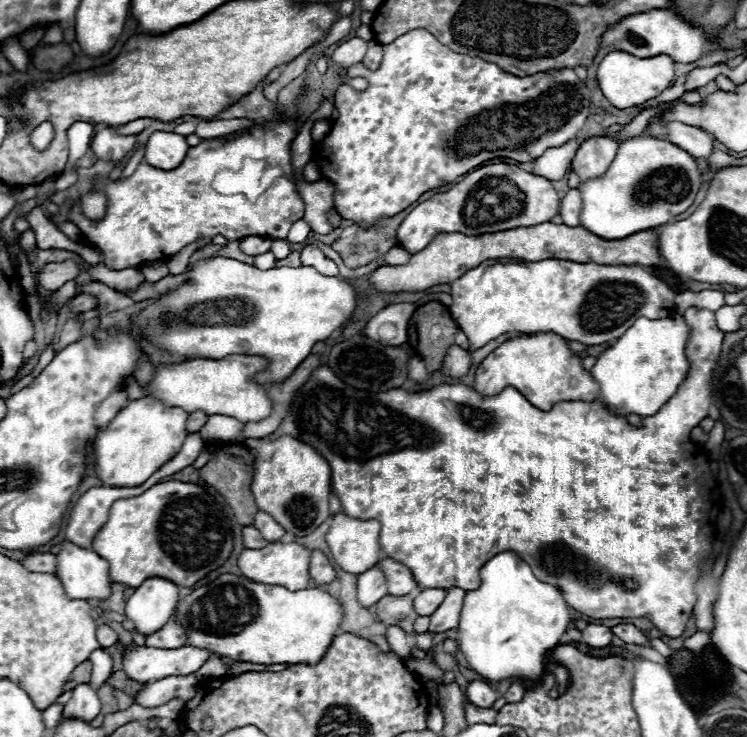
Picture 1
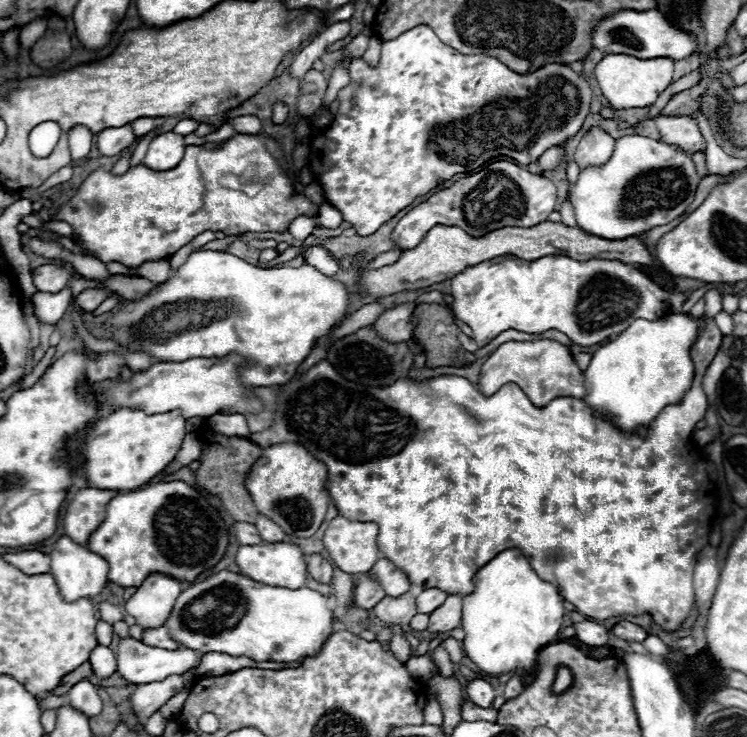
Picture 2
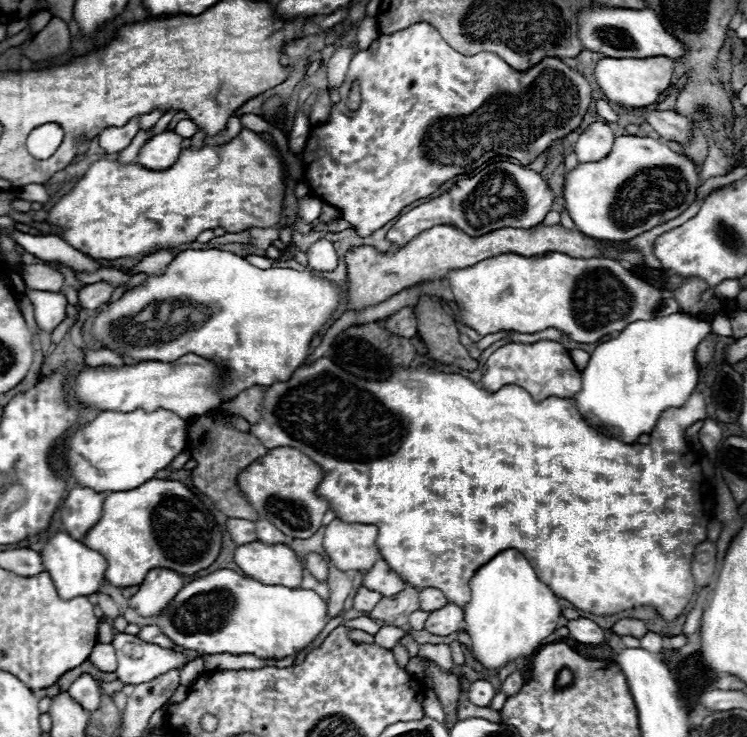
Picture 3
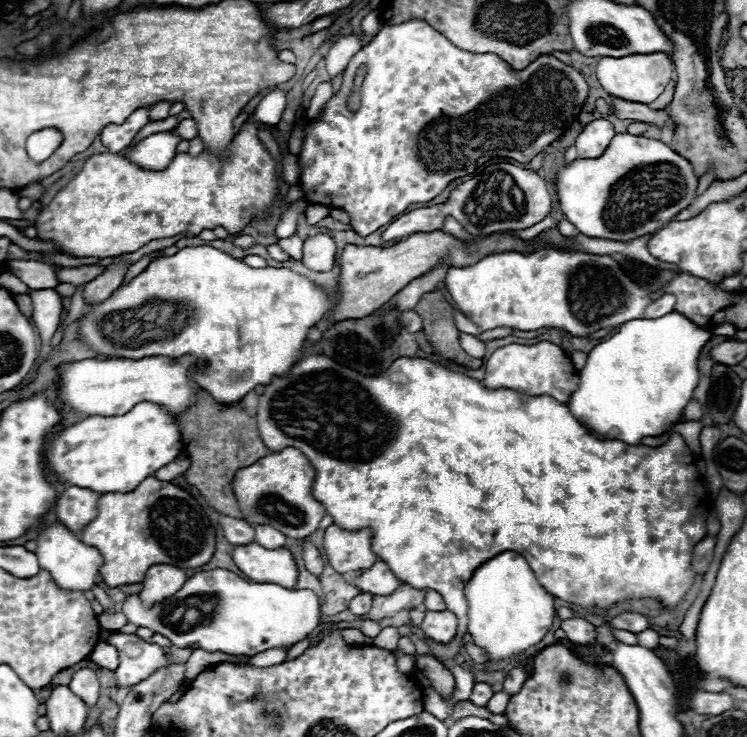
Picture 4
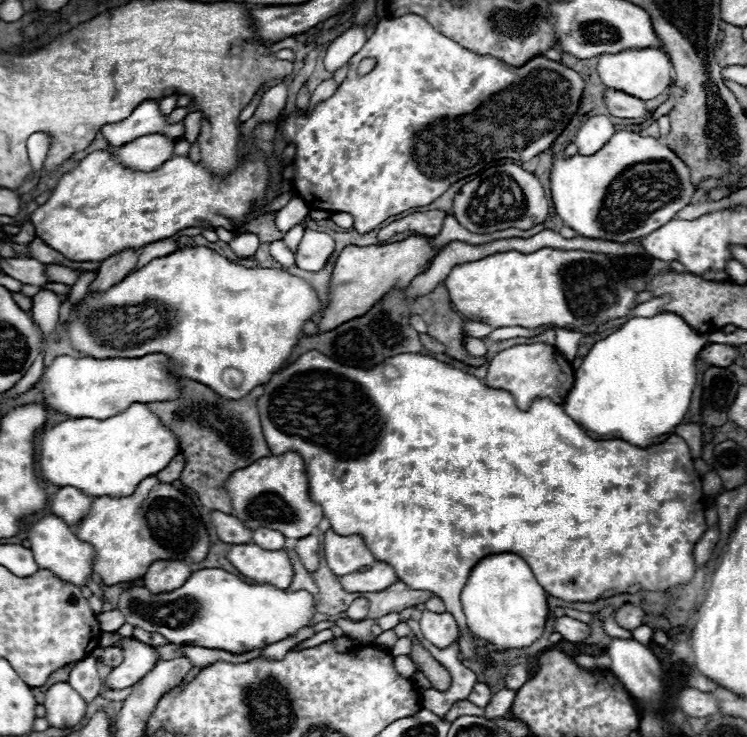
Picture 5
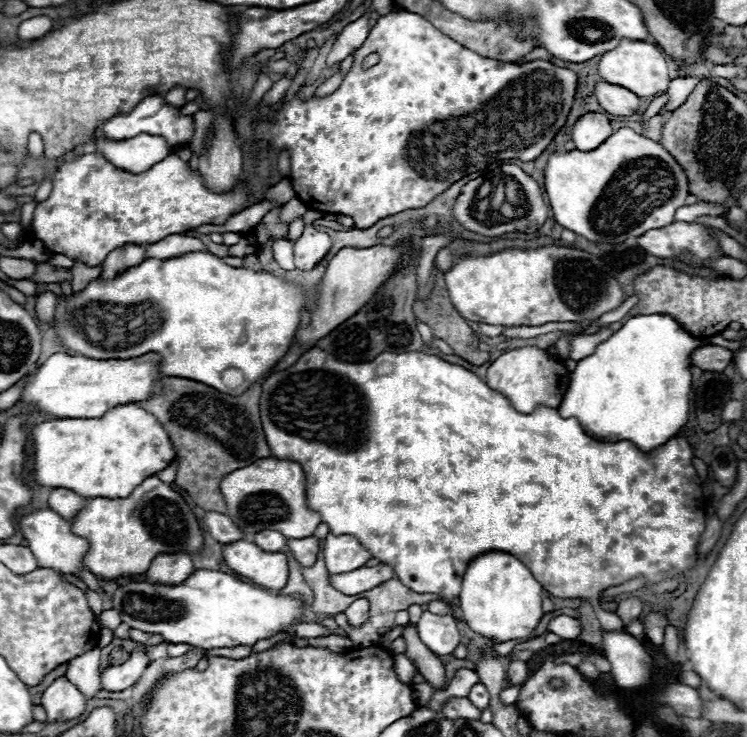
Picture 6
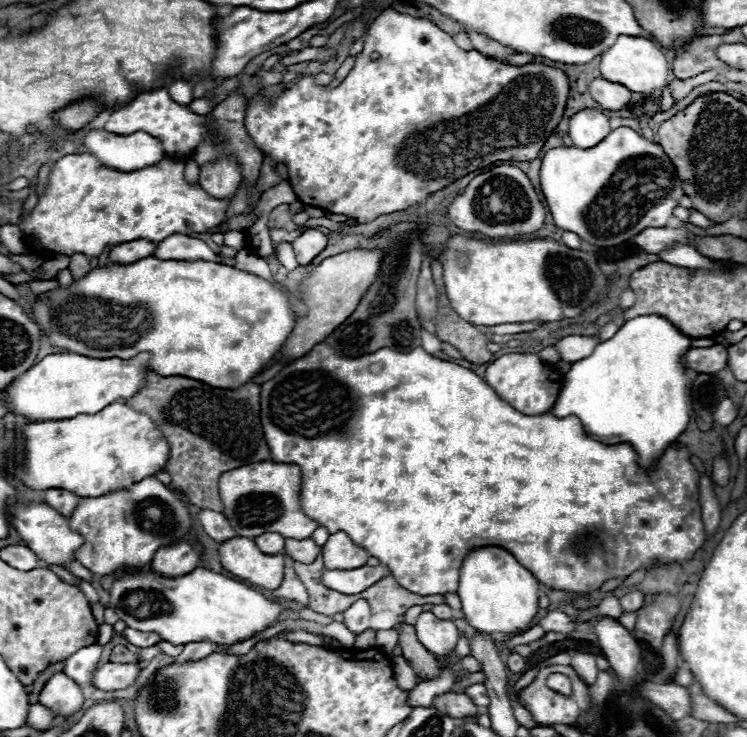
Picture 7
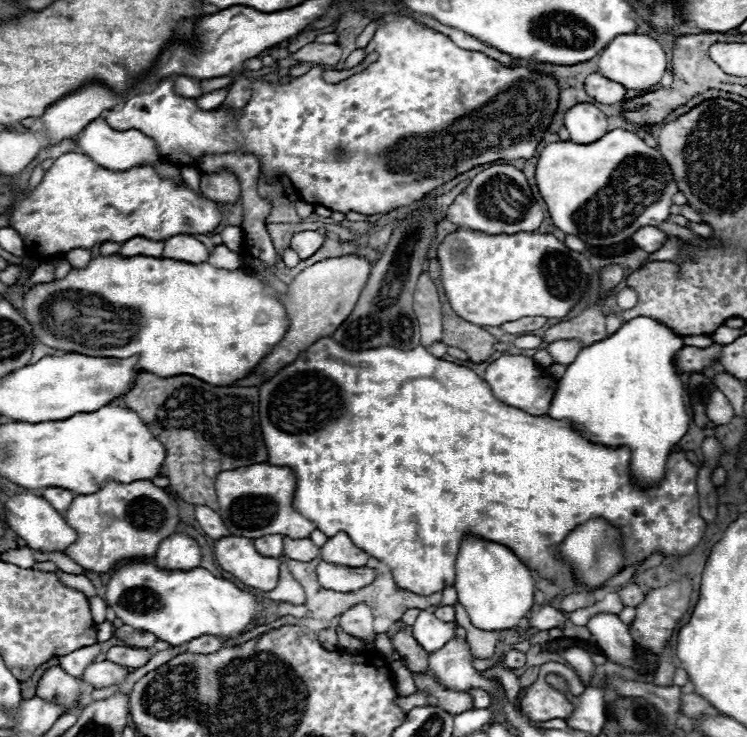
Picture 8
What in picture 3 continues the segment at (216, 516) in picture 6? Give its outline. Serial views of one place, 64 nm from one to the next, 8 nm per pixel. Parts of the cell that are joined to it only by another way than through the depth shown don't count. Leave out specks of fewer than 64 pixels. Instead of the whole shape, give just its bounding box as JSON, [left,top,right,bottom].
[226,518,258,544]

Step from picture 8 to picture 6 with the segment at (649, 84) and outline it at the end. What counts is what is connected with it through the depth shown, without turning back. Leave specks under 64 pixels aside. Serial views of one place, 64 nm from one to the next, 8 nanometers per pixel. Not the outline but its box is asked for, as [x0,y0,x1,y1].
[600,40,670,96]

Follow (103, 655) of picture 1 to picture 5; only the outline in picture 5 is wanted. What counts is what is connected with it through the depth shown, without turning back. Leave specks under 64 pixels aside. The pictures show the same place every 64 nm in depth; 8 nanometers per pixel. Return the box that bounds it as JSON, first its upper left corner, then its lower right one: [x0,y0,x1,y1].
[94,646,124,668]

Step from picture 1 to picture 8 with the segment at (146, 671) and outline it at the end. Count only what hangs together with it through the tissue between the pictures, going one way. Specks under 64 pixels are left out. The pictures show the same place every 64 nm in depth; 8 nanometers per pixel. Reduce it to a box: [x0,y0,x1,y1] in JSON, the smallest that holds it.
[82,660,128,688]

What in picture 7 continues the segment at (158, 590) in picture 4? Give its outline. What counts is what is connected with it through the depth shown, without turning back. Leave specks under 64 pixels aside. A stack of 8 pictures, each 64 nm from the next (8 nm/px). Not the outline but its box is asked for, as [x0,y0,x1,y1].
[150,540,198,578]

